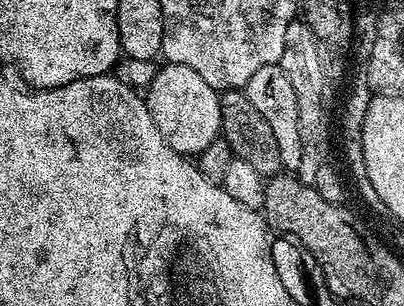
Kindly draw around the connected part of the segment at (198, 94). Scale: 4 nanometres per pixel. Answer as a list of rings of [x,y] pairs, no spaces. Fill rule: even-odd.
[[[174,62],[162,65],[143,97],[151,112],[151,120],[155,120],[159,132],[163,132],[167,144],[171,144],[175,152],[196,156],[220,135],[221,100],[218,91],[207,84],[207,80],[203,80],[195,68]]]

